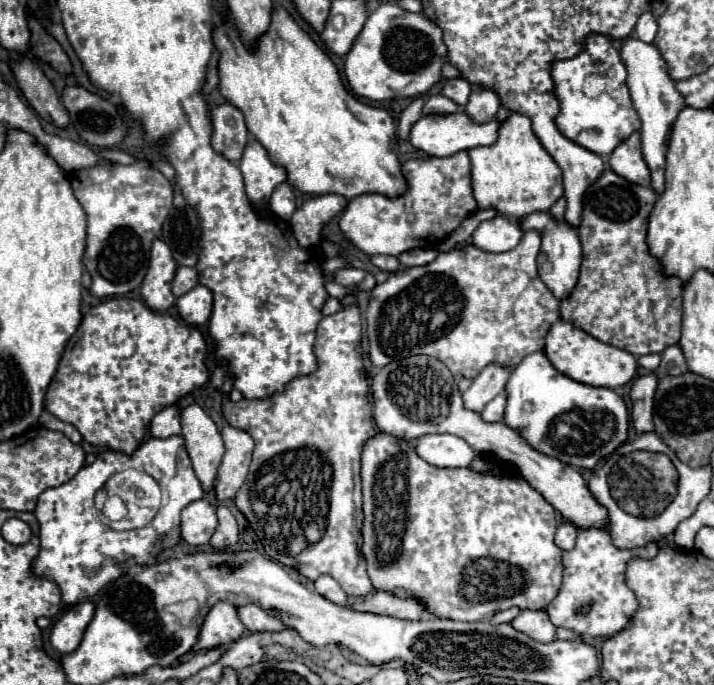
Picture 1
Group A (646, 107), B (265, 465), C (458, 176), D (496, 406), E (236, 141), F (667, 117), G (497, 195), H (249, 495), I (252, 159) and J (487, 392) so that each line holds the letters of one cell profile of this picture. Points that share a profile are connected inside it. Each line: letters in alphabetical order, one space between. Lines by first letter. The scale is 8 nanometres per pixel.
A F
B H
C
D
E
G
I
J

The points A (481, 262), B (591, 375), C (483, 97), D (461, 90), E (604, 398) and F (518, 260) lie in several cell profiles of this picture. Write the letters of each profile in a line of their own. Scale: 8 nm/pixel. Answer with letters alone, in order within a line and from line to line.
A F
B
C
D
E

